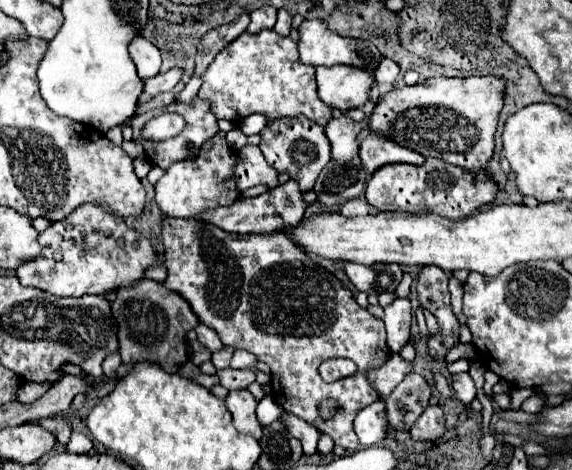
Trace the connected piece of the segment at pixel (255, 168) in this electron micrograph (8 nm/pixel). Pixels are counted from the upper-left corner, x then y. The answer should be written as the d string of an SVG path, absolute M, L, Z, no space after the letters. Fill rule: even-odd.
M248 144L248 146L238 150L234 180L236 180L236 188L240 192L246 188L258 186L258 184L276 186L278 184L278 172L274 172L274 168L270 168L270 164L264 162L264 156L262 156L258 146Z

